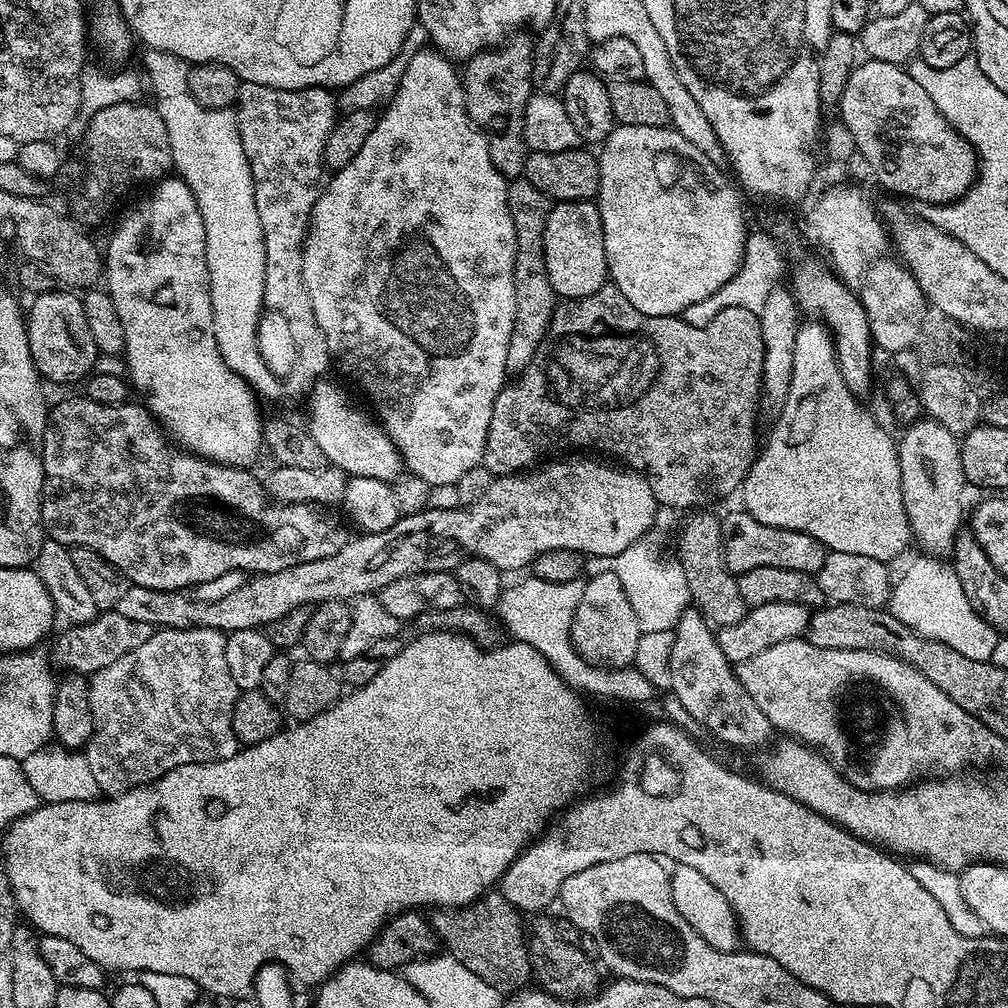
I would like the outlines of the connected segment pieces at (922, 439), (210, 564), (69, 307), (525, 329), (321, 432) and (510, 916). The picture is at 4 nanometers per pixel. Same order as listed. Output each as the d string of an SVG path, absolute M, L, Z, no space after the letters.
M921 418L907 425L904 437L899 437L902 506L906 506L912 539L921 553L937 558L949 555L966 520L964 488L966 481L960 457L960 440L937 420Z
M76 394L49 407L48 421L42 437L44 445L39 445L38 448L40 461L44 467L44 485L40 495L40 522L44 525L47 539L77 548L94 550L99 556L106 558L106 562L113 564L123 574L125 581L148 587L150 590L170 592L191 589L193 585L209 582L212 578L232 569L240 569L245 574L257 574L283 570L314 559L327 558L337 554L338 550L349 541L350 532L344 529L345 521L339 515L336 517L331 507L318 504L278 504L269 500L263 483L259 479L255 480L248 473L247 467L234 468L231 464L215 464L213 460L189 454L185 449L170 442L162 425L156 421L155 416L144 407L143 403L132 403L102 406L98 402L90 402L83 394Z
M53 290L44 292L40 296L31 297L32 305L26 308L26 327L28 330L28 345L30 358L34 362L37 372L45 381L52 384L72 384L83 381L93 371L97 358L94 334L90 334L90 326L86 323L86 310L83 299L72 290Z
M516 178L508 186L508 205L510 218L514 222L516 235L516 257L514 258L514 298L516 299L516 317L512 327L510 346L506 350L508 372L519 374L534 358L538 346L548 333L552 316L556 313L558 297L546 270L544 253L544 231L550 201L538 186L523 178Z
M321 378L310 389L312 397L308 400L308 433L318 442L322 454L326 454L329 465L340 468L348 476L365 476L379 480L395 481L395 476L402 472L400 451L391 438L367 411L355 408L348 401L348 396L328 378Z
M489 890L479 896L473 904L463 904L461 908L437 908L431 913L430 923L436 933L439 943L445 944L447 955L453 956L470 974L478 974L482 982L490 982L490 986L500 989L501 993L508 994L513 990L525 987L528 976L533 975L531 964L528 962L528 942L526 939L526 924L521 913L517 912L510 902L498 890Z

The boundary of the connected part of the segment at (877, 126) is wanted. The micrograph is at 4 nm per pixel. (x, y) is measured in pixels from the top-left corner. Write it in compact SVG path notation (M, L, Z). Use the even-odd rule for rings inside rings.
M865 59L846 82L846 90L840 95L839 119L854 134L856 151L873 168L880 172L880 180L892 192L900 196L909 196L912 200L922 200L923 205L948 204L968 192L975 182L978 171L976 151L958 134L956 129L942 118L938 106L930 102L930 94L914 82L907 67L896 66L886 70L881 60Z

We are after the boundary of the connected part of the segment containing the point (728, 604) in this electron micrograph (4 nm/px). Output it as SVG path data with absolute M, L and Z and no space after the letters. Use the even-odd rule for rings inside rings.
M696 512L693 516L686 517L684 525L680 528L680 541L676 544L674 556L682 574L686 574L686 586L691 603L703 612L713 625L725 628L734 622L742 622L750 605L742 598L736 576L724 561L724 543L720 520L717 517L712 517L708 512Z

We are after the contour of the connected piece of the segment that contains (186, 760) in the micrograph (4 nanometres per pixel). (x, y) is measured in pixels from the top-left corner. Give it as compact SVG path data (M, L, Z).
M163 628L153 631L150 638L146 638L146 642L142 642L142 646L138 646L138 650L134 650L130 654L122 654L122 658L118 658L118 662L113 662L110 666L106 666L106 670L98 670L91 673L88 685L90 686L90 710L92 711L92 717L94 718L94 730L92 736L89 738L86 745L86 755L90 762L90 771L94 773L94 782L98 782L101 793L108 796L116 796L120 792L125 792L131 788L137 788L140 784L149 784L152 780L157 780L165 776L170 770L174 770L178 766L186 766L187 764L201 764L202 762L214 762L215 760L221 760L222 758L230 758L238 750L238 741L234 734L234 728L232 726L232 710L234 708L234 702L240 697L241 688L234 682L234 678L230 678L230 669L226 666L226 636L225 633L212 628Z

